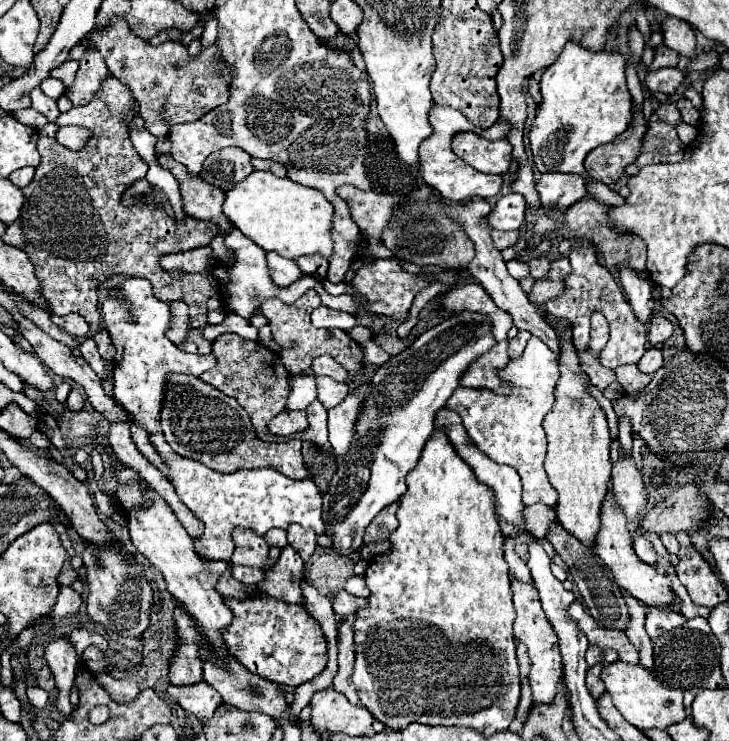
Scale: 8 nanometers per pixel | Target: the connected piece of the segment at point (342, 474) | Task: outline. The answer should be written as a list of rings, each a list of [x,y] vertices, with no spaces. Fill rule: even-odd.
[[[465,311],[419,335],[413,345],[393,355],[373,375],[373,387],[357,421],[349,455],[339,461],[323,499],[325,535],[333,539],[333,549],[339,555],[353,557],[361,549],[365,527],[373,517],[407,491],[405,477],[417,465],[425,441],[435,431],[435,413],[445,407],[469,363],[495,343],[487,319]]]

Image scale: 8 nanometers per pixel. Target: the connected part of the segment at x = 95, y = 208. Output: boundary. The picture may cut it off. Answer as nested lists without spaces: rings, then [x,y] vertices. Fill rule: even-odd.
[[[107,77],[97,97],[89,105],[79,107],[79,115],[85,115],[85,127],[93,131],[91,143],[83,151],[71,151],[59,144],[55,140],[58,127],[54,123],[39,130],[37,149],[41,165],[37,167],[35,179],[23,189],[25,201],[19,219],[7,225],[1,239],[27,253],[53,315],[79,313],[89,325],[99,325],[99,283],[113,275],[145,277],[153,283],[157,299],[181,299],[189,305],[189,327],[193,331],[177,347],[185,353],[211,353],[211,341],[201,335],[201,329],[207,325],[205,303],[211,295],[219,293],[217,281],[209,273],[185,275],[181,281],[173,281],[161,269],[159,257],[209,245],[219,233],[217,223],[193,217],[177,221],[163,207],[158,204],[155,207],[146,200],[142,206],[123,205],[125,189],[147,173],[147,163],[137,155],[125,131],[123,121],[137,115],[137,103],[123,83]]]

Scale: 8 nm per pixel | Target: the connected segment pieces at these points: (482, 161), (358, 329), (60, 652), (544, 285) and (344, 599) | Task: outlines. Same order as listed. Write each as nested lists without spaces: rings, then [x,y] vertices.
[[[461,131],[453,137],[451,149],[471,167],[481,173],[497,173],[505,175],[511,163],[511,143],[507,139],[487,141],[477,133]]]
[[[355,325],[353,329],[347,331],[347,335],[349,335],[353,341],[357,341],[357,343],[365,343],[367,339],[373,337],[371,329],[369,329],[369,327],[363,327],[363,325]]]
[[[65,637],[51,641],[47,645],[47,651],[45,651],[45,661],[47,661],[49,669],[55,675],[55,685],[59,689],[57,703],[71,705],[67,693],[69,693],[69,689],[73,685],[75,669],[77,669],[77,655],[75,655],[73,645]]]
[[[539,279],[539,281],[535,281],[535,285],[533,285],[533,289],[527,293],[527,297],[529,297],[529,301],[531,303],[535,303],[535,305],[543,305],[543,303],[547,303],[549,299],[553,299],[553,297],[557,297],[561,291],[563,291],[563,281],[561,279]]]
[[[339,591],[333,599],[333,611],[335,615],[339,617],[347,617],[347,615],[353,615],[357,613],[357,609],[365,607],[367,605],[367,599],[361,599],[361,597],[353,597],[349,595],[347,591]]]

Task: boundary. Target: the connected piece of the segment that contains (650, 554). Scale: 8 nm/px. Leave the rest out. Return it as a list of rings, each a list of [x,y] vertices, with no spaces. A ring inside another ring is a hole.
[[[645,537],[635,539],[635,541],[633,541],[633,549],[635,549],[635,553],[637,553],[637,557],[639,557],[641,561],[645,561],[645,563],[649,563],[649,565],[657,563],[657,553],[655,553],[651,541],[647,541]]]

